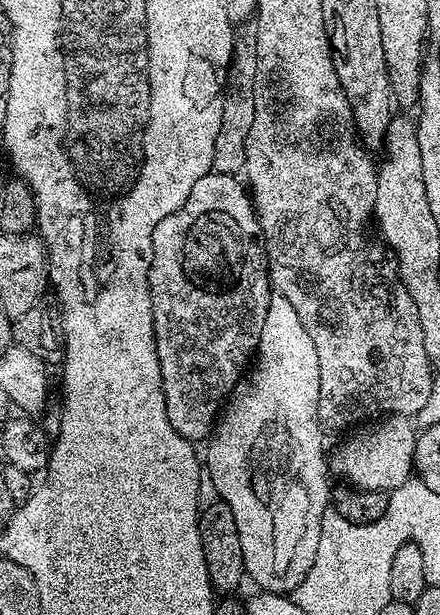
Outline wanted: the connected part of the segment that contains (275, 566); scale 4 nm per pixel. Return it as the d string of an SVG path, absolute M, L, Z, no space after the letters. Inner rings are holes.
M272 295L265 326L261 326L257 359L231 392L209 437L207 456L205 452L205 466L213 477L216 497L227 504L229 510L233 510L233 518L237 518L243 571L255 579L256 589L265 592L294 593L305 574L309 574L313 558L317 558L321 518L329 508L329 456L326 451L323 453L325 429L319 425L317 414L320 398L321 366L317 366L317 346L313 346L309 330L301 326L301 318L297 318L297 310L293 310L289 298Z

